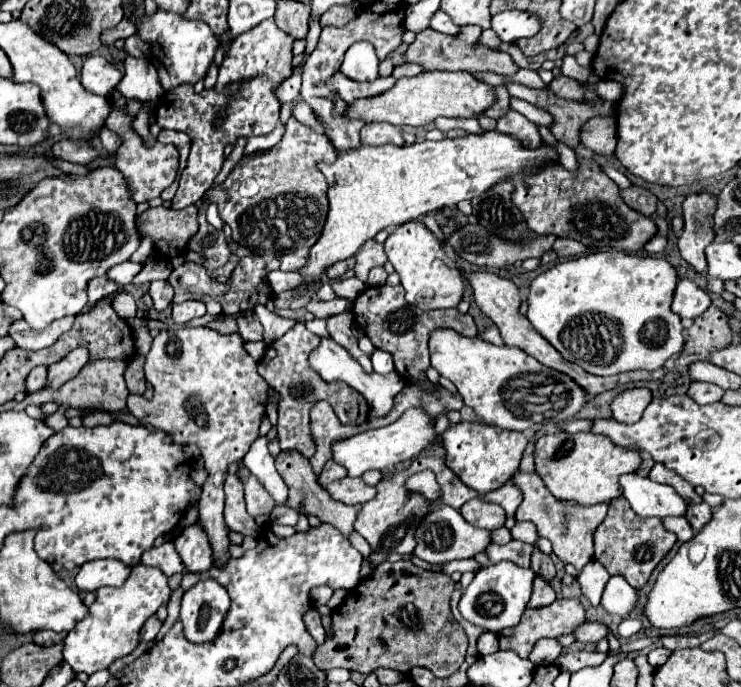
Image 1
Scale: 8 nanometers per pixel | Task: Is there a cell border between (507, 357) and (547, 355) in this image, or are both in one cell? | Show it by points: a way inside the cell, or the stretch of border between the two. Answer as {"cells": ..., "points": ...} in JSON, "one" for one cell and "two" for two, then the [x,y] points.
{"cells":"two","points":[[504,345],[520,348],[526,354],[536,358],[538,362],[544,364],[544,366],[562,372],[562,374],[567,374],[584,390],[587,399]]}

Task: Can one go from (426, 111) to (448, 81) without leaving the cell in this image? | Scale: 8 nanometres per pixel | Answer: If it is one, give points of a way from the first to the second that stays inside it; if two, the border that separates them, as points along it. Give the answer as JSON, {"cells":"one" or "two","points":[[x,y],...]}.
{"cells":"one","points":[[443,97]]}

